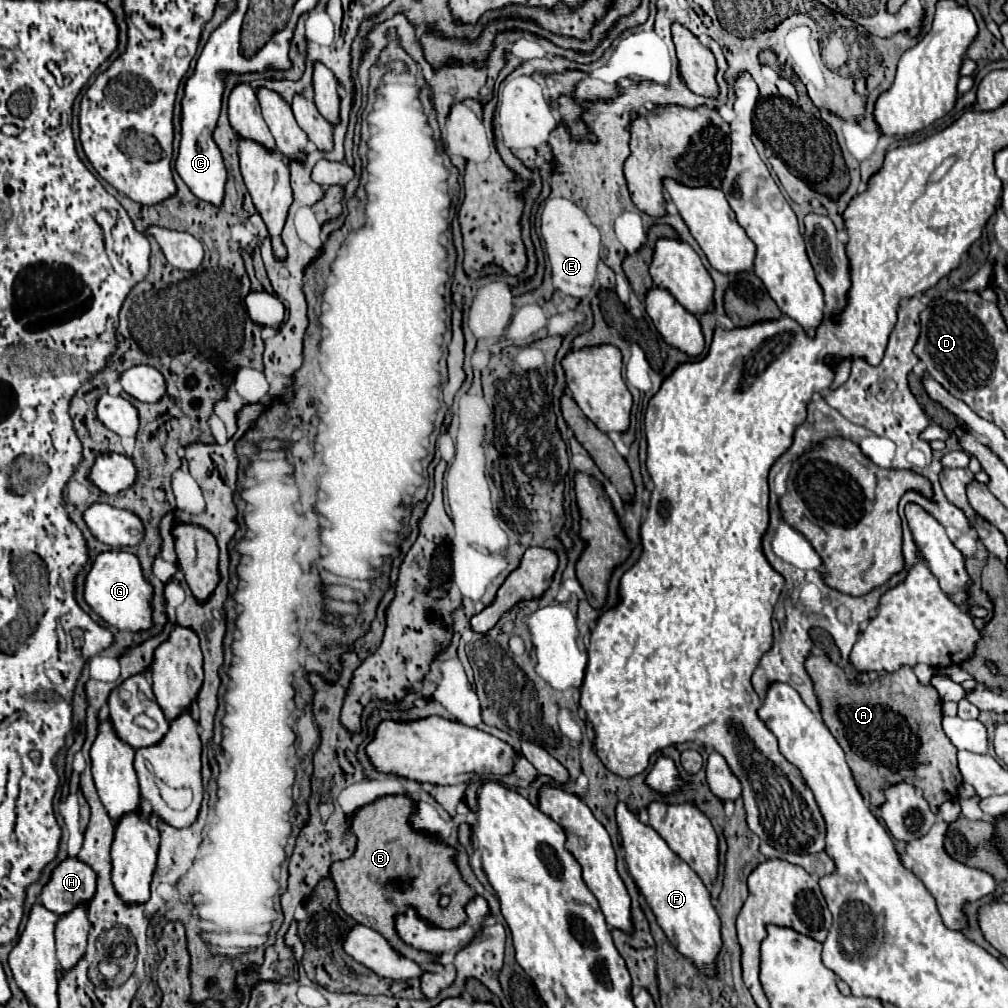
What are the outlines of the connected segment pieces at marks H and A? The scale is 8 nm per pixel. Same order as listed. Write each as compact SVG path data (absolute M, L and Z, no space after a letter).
M67 857L51 871L51 879L41 891L41 903L55 915L63 915L73 903L87 903L93 891L93 869L77 857Z
M807 655L805 669L813 681L821 717L845 751L849 769L865 801L879 807L883 803L883 787L897 781L919 787L935 813L943 801L955 799L961 773L957 769L957 749L941 729L941 699L933 687L919 683L911 667L885 675L885 699L879 693L879 679L855 685L827 655Z

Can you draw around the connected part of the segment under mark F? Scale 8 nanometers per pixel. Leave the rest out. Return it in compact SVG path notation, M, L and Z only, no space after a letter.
M625 803L617 805L617 827L625 849L627 869L655 913L659 927L681 955L689 957L701 971L705 971L705 975L715 975L715 957L721 949L719 917L701 877L671 851L657 831L641 823L637 813L633 813Z

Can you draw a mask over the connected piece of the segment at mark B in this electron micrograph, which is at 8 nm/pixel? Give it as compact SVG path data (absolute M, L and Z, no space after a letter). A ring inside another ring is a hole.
M385 795L357 809L351 821L351 831L357 837L355 853L349 859L335 861L329 873L337 889L339 905L347 915L351 915L357 923L381 933L387 939L387 943L403 957L419 963L419 967L423 969L429 969L433 957L405 945L395 933L395 925L393 925L395 913L401 907L413 905L421 917L437 923L439 927L451 929L465 921L465 903L475 893L461 879L459 869L453 863L453 851L443 843L439 843L437 839L411 829L409 815L413 811L413 805L415 801L407 795ZM397 877L411 879L409 891L395 891L393 879ZM381 885L387 889L387 893L383 895L381 895ZM443 895L451 899L447 907L439 905L439 899ZM387 897L391 897L393 901L385 901Z

